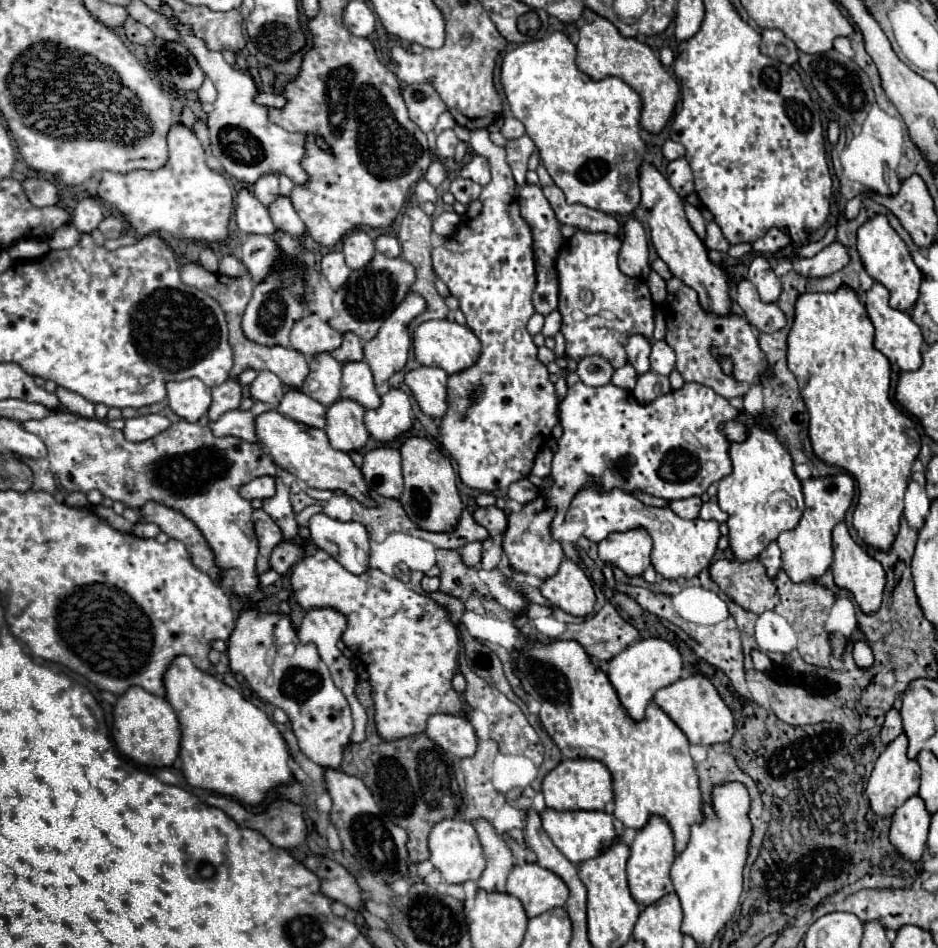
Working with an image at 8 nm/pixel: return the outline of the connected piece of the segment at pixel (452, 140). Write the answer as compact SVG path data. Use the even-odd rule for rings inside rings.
M447 129L441 135L437 135L435 159L453 159L453 153L455 153L457 143L459 143L459 139L457 139L457 135L455 135L453 129Z

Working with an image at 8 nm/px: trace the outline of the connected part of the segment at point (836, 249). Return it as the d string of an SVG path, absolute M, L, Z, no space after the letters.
M831 243L811 259L795 259L793 269L803 277L827 277L849 263L847 249L841 243Z

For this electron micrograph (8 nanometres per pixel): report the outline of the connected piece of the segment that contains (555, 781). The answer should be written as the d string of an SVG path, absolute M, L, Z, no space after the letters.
M567 759L561 761L543 779L543 795L549 809L555 811L603 811L613 801L613 781L607 767L595 759Z

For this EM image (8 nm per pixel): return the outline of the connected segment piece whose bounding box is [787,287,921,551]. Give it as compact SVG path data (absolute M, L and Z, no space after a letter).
M841 287L837 293L803 293L797 299L795 323L789 333L787 363L799 381L801 397L809 411L809 441L815 455L827 465L845 469L857 483L859 498L853 513L857 535L873 549L891 549L903 515L903 495L909 483L911 465L915 463L921 439L915 423L899 411L889 399L889 361L873 345L875 329L859 297Z

